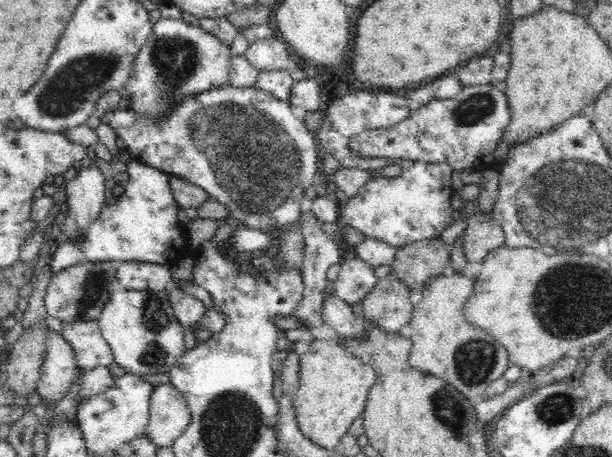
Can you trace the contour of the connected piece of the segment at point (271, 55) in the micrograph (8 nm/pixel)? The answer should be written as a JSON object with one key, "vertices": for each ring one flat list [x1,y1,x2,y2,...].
{"vertices":[[275,35,250,44,245,56,259,71,282,70,290,59,284,40]]}

